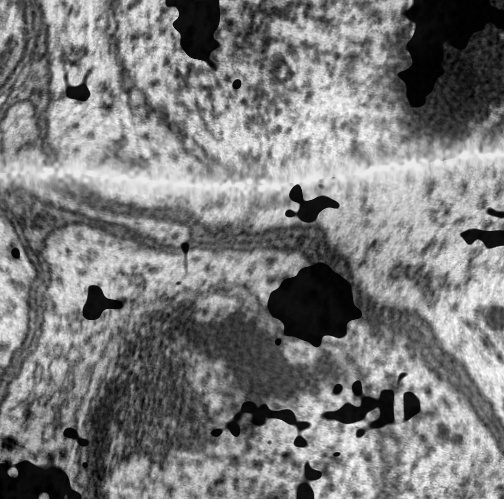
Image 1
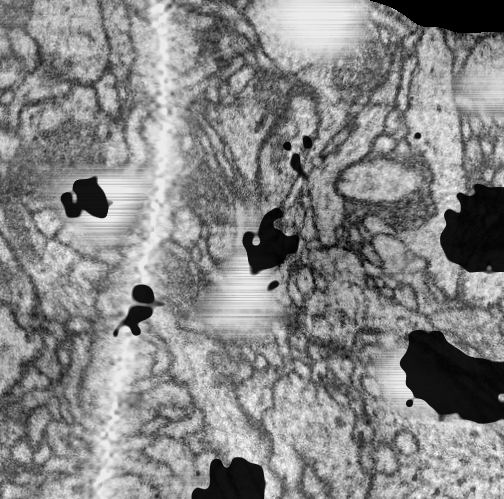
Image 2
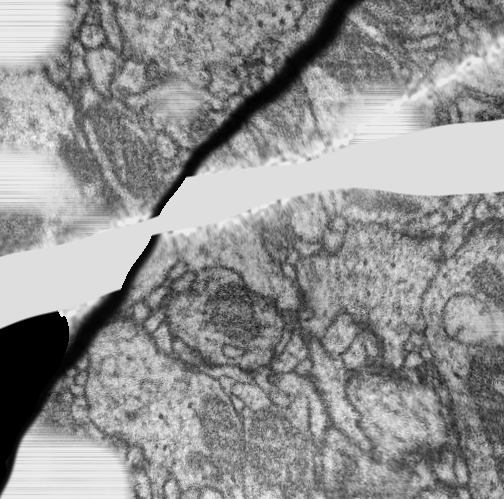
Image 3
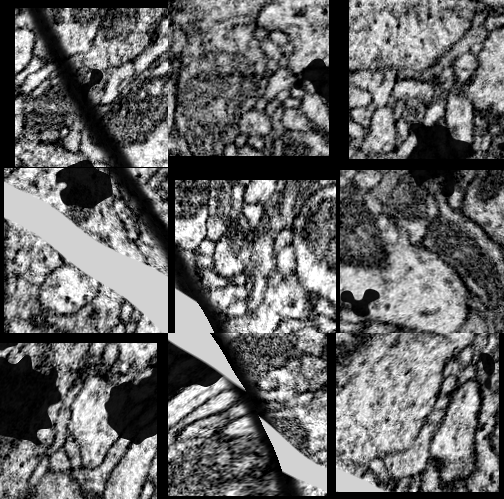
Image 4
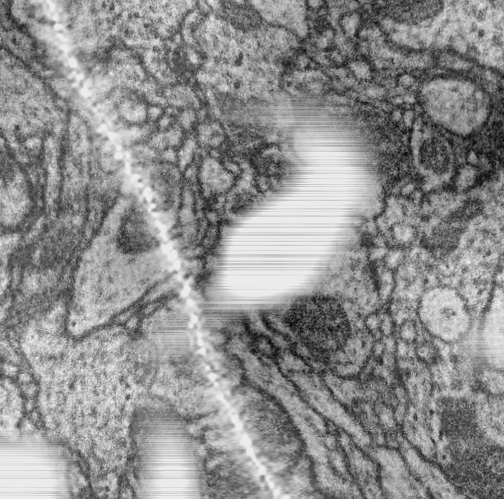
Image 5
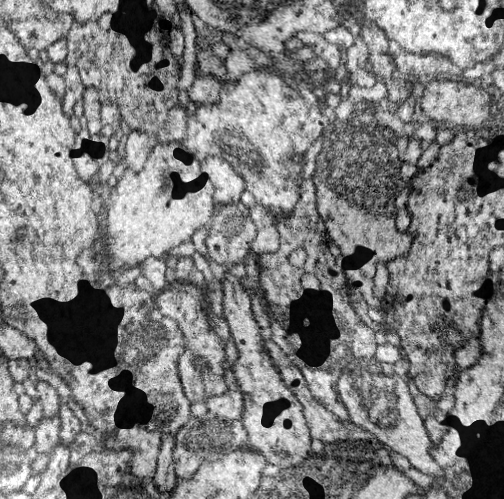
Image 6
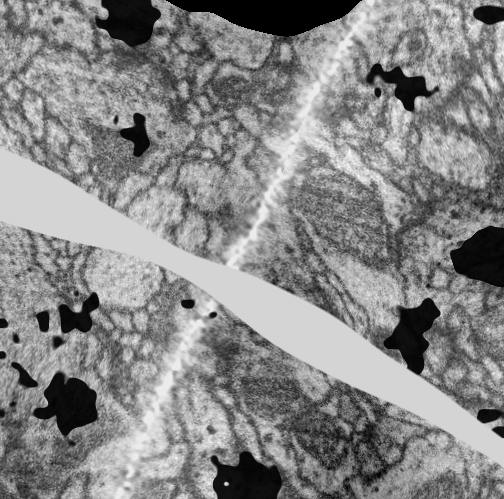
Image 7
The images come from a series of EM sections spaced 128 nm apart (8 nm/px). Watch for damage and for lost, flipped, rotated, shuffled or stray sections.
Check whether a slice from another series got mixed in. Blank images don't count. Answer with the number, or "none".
1

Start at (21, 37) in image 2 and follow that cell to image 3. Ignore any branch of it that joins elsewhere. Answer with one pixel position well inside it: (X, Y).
(106, 11)

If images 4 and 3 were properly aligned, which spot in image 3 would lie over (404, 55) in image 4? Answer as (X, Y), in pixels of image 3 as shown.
(170, 44)

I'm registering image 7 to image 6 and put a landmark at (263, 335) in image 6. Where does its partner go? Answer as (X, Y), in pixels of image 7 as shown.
(209, 389)

